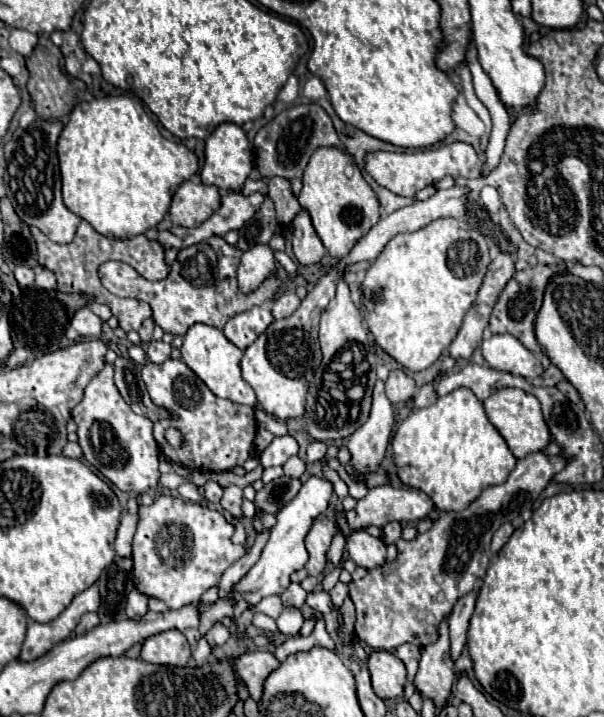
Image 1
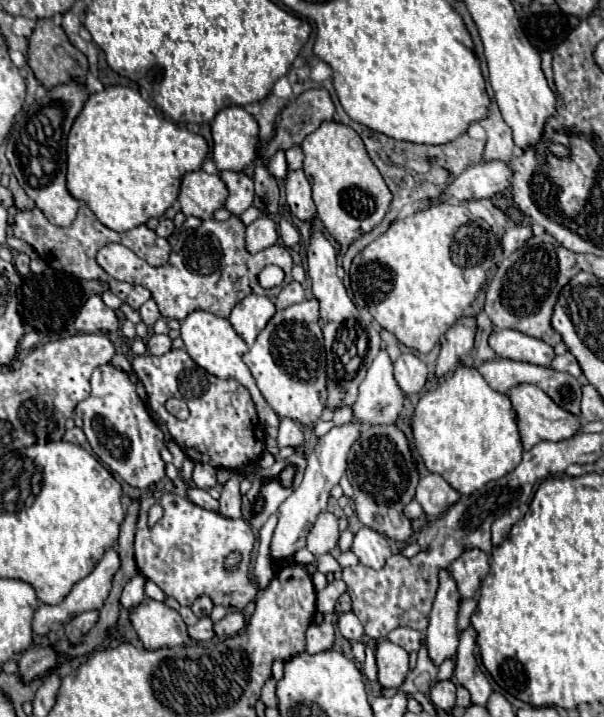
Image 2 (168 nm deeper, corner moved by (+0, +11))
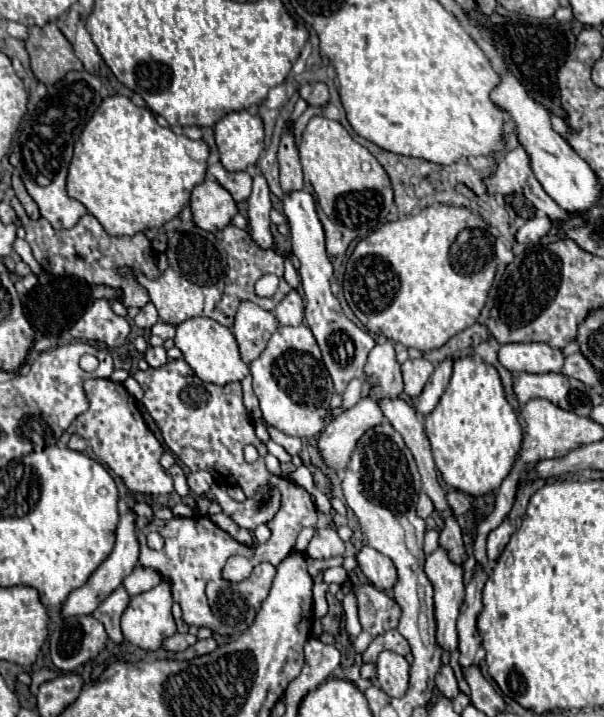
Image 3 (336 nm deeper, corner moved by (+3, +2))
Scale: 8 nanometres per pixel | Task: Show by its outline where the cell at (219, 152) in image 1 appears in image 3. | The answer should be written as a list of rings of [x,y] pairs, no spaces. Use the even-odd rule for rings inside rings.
[[[246,110],[226,114],[216,126],[220,162],[230,172],[252,168],[264,150],[264,124]]]

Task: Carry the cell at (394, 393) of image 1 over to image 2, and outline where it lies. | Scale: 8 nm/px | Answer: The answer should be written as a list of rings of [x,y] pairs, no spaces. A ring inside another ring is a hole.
[[[401,353],[393,363],[395,381],[405,395],[415,395],[427,381],[427,365],[413,353]]]

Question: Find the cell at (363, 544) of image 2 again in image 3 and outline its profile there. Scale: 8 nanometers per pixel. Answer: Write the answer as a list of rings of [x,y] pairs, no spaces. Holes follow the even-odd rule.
[[[364,546],[358,554],[358,564],[362,574],[374,584],[374,588],[390,592],[396,584],[396,566],[394,562],[390,562],[390,558],[386,558],[384,554],[380,554],[378,550]]]

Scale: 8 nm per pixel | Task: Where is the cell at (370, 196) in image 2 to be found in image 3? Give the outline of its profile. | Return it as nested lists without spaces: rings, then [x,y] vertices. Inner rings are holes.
[[[326,116],[310,118],[302,132],[298,150],[304,168],[304,182],[312,188],[318,218],[326,232],[326,252],[328,256],[340,256],[354,238],[368,236],[382,226],[394,204],[390,178],[368,148],[360,146],[338,120]]]

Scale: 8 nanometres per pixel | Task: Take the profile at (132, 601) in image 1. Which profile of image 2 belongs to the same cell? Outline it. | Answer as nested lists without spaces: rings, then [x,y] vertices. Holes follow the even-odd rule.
[[[135,575],[125,587],[123,587],[123,595],[121,595],[121,605],[127,609],[135,609],[137,605],[141,605],[145,601],[145,577]]]

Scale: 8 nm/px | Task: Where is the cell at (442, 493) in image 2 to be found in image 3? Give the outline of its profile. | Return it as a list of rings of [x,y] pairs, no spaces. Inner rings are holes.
[[[454,490],[454,492],[448,492],[446,494],[446,500],[450,502],[450,508],[454,510],[454,514],[456,516],[460,516],[460,514],[466,514],[468,510],[470,510],[470,498],[464,494],[464,492],[458,492],[458,490]]]

